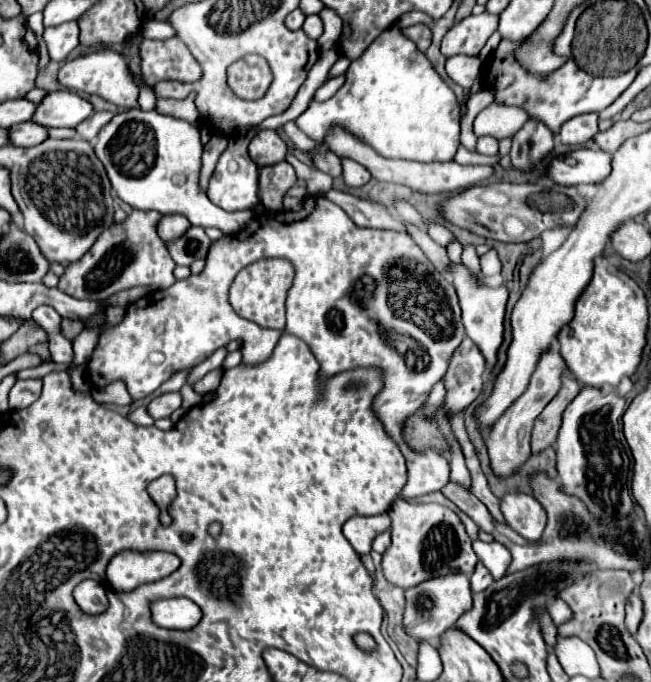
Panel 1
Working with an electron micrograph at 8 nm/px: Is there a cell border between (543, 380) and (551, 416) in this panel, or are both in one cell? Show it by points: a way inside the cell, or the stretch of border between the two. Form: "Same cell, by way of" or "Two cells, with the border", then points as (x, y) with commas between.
Two cells, with the border (532, 455), (531, 438), (535, 420), (543, 411), (543, 408), (552, 400), (552, 397), (557, 394), (561, 387), (561, 376), (567, 372)

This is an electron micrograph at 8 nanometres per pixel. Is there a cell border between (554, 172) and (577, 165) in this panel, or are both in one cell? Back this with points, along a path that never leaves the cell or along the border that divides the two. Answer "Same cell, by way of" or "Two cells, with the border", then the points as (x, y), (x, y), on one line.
Same cell, by way of (565, 177), (580, 167)

